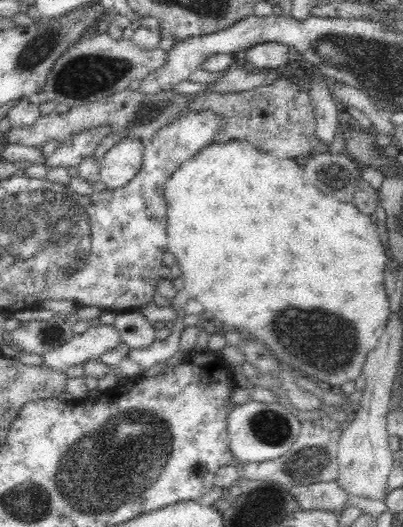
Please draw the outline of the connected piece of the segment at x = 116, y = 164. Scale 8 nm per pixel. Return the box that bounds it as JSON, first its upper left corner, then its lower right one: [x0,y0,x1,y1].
[99,138,144,191]

